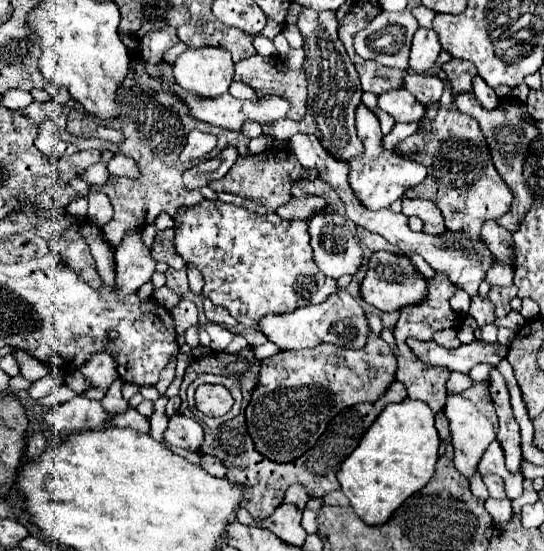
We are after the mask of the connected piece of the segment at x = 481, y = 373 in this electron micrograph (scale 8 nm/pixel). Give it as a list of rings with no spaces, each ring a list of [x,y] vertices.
[[[478,364],[478,366],[474,366],[474,368],[470,370],[472,382],[484,382],[484,380],[488,380],[492,368],[494,368],[492,364]]]

